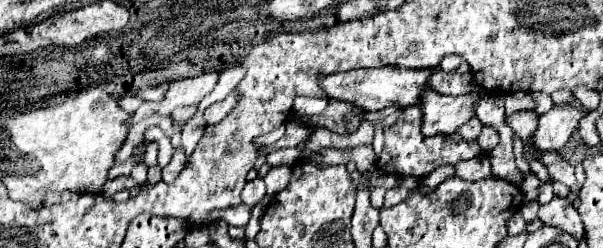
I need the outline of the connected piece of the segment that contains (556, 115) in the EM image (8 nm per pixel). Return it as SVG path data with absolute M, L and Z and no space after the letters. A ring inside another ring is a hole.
M554 106L548 114L538 118L538 128L532 136L534 146L540 152L558 152L586 114L582 106Z

